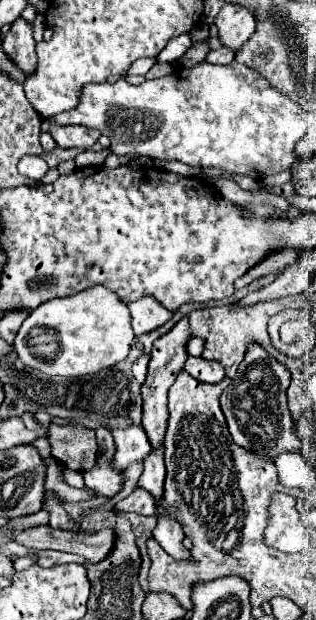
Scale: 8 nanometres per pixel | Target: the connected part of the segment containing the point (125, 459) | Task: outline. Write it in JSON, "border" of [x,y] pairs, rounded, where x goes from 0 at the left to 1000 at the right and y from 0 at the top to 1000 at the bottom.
{"border":[[[399,690],[399,694],[354,694],[367,732],[354,739],[354,755],[392,761],[418,745],[456,745],[462,735],[481,729],[468,703],[456,690]]]}

